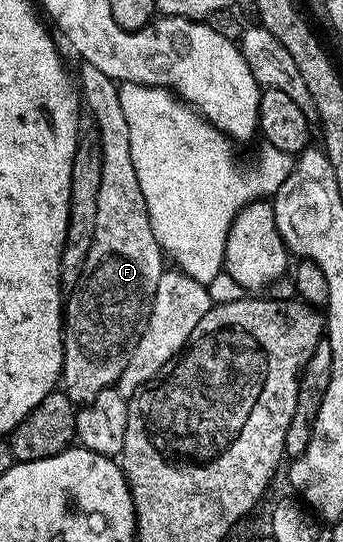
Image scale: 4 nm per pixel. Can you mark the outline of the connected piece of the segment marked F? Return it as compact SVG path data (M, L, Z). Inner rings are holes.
M83 62L77 70L77 85L82 98L87 106L91 109L91 114L95 117L94 129L101 140L101 156L103 157L103 167L101 168L101 188L97 192L97 224L93 228L93 244L85 256L85 264L79 269L79 278L75 285L70 287L69 293L65 298L65 313L63 316L63 372L61 375L62 393L69 396L69 400L76 404L86 404L96 398L103 390L112 389L116 385L122 372L125 370L125 364L129 362L130 354L133 352L135 345L138 344L139 335L145 329L147 322L150 320L151 305L154 302L154 293L157 292L157 282L165 271L165 255L163 249L159 246L157 236L153 236L151 227L151 218L147 215L147 205L145 196L141 196L141 184L137 184L137 168L133 168L133 155L129 153L129 123L125 120L125 112L121 109L121 96L119 95L119 86L105 72L93 68L93 64Z

